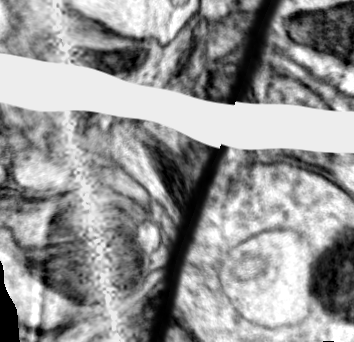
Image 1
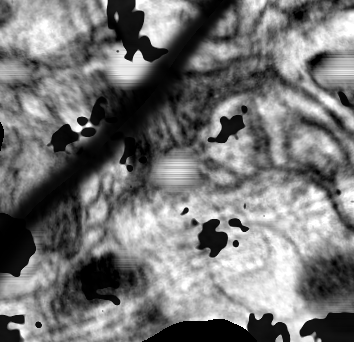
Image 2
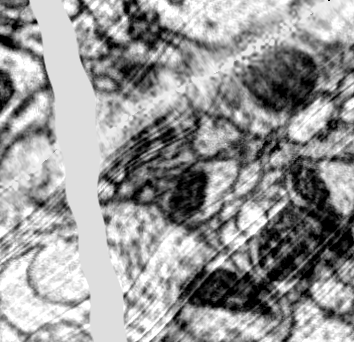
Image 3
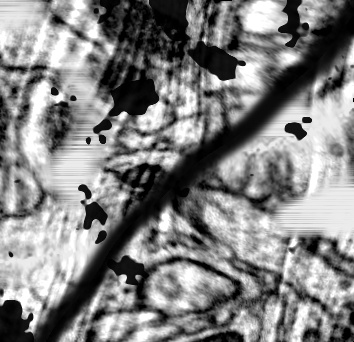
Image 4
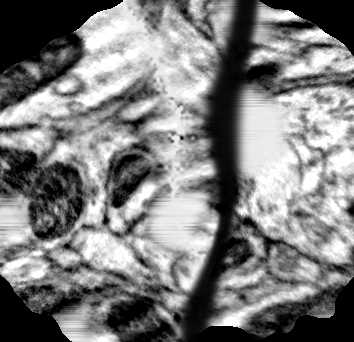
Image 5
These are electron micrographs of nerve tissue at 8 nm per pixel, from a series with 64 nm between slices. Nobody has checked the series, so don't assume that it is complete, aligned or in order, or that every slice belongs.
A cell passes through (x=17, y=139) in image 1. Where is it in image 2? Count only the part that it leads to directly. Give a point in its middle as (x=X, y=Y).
(x=45, y=91)

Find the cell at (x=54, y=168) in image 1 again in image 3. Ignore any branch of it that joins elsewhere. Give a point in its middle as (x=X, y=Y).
(x=301, y=128)

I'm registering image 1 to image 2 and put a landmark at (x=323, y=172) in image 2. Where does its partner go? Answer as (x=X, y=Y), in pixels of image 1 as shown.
(x=303, y=159)

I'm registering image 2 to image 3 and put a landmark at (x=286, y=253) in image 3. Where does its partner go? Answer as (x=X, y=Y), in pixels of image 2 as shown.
(x=60, y=224)

